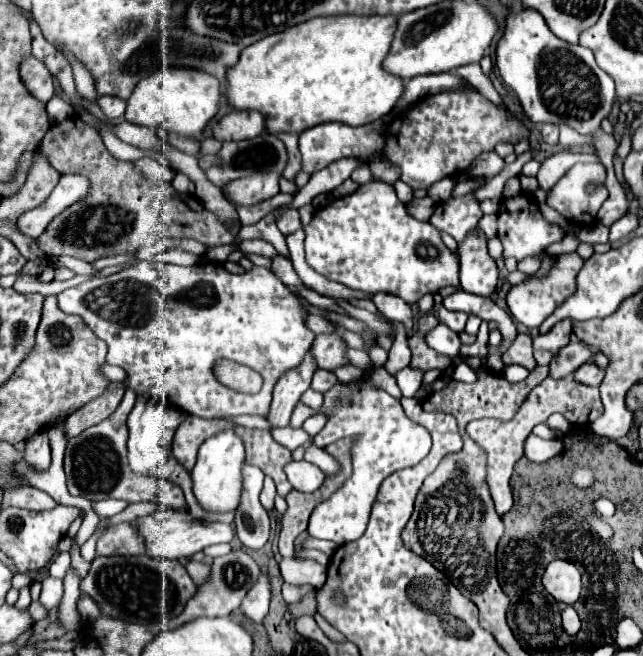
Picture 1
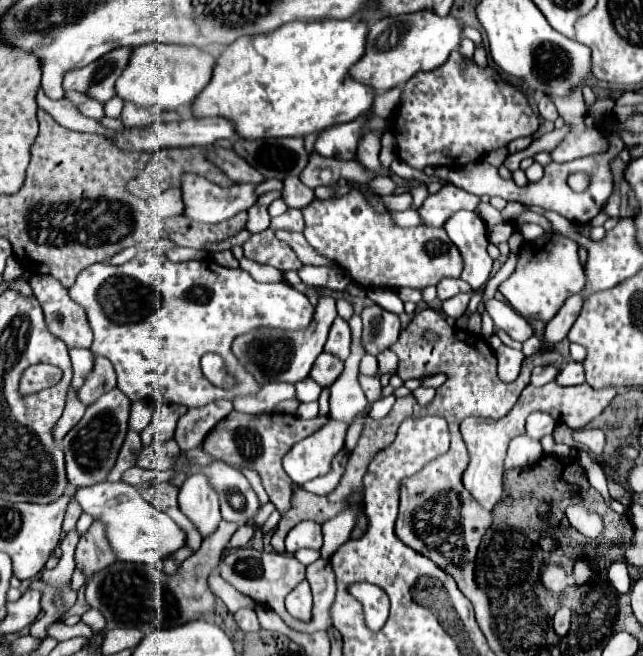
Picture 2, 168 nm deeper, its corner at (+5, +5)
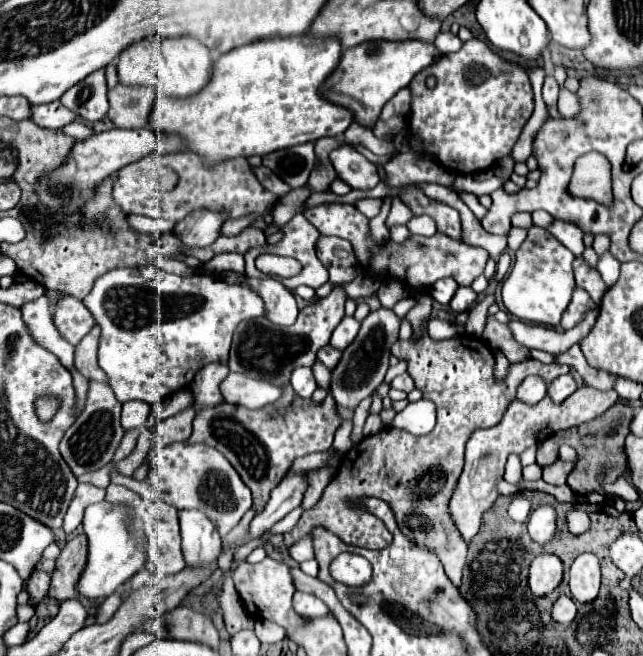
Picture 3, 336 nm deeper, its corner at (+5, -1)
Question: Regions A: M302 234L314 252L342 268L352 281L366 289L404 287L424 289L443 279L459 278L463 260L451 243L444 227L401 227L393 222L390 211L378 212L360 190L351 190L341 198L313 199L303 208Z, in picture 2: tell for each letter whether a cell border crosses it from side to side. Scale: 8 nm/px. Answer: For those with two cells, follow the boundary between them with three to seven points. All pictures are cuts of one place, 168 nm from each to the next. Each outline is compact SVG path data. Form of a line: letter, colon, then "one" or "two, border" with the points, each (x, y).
A: one

